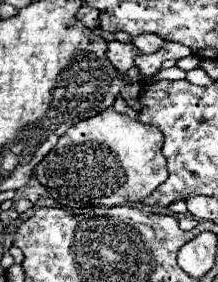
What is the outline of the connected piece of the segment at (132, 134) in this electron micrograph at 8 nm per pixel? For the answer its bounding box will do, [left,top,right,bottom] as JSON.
[36,109,168,207]

